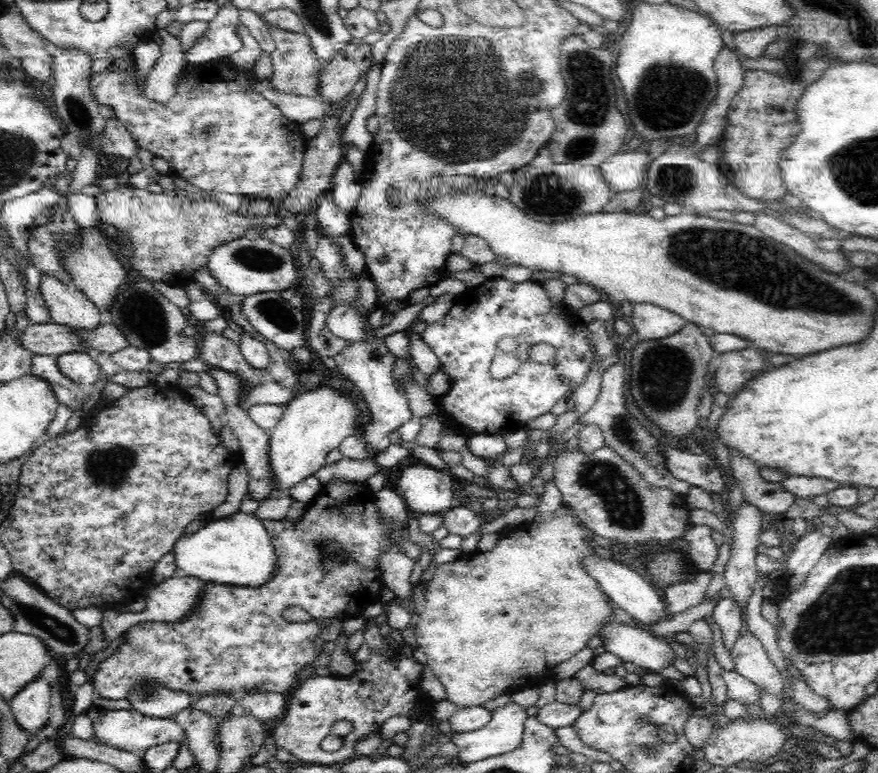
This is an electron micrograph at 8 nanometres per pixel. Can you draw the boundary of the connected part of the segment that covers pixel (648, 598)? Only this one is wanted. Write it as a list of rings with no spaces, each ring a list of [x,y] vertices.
[[[590,555],[581,563],[582,568],[588,573],[588,576],[591,576],[598,583],[601,591],[616,602],[630,617],[632,616],[632,619],[636,619],[638,622],[649,626],[663,623],[666,619],[664,597],[659,595],[651,587],[649,581],[639,573],[636,573],[636,571],[633,571],[617,560],[613,561],[598,555]]]

